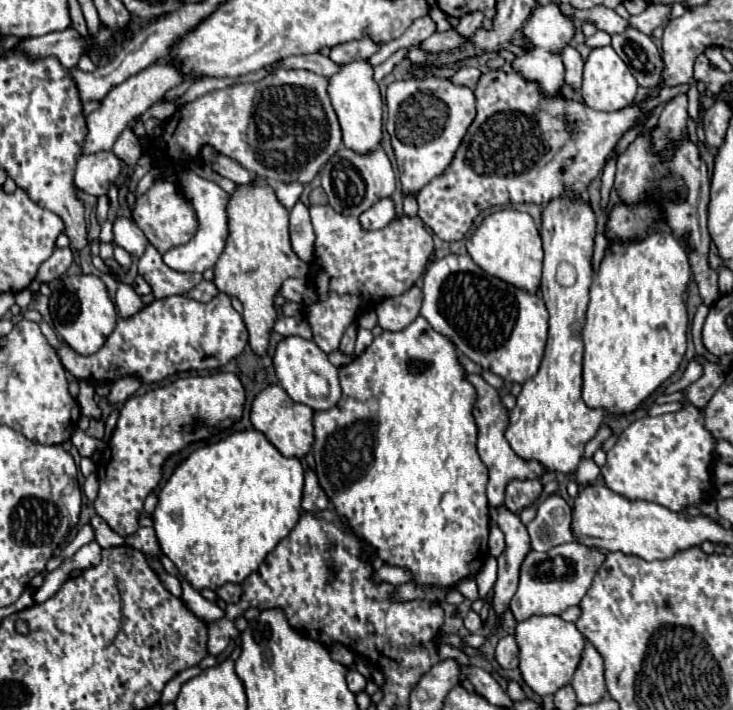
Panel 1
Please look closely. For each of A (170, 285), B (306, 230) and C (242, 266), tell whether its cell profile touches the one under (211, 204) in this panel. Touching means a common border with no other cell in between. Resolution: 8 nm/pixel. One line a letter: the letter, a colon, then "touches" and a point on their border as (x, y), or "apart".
A: touches (176, 270)
B: apart
C: touches (228, 231)

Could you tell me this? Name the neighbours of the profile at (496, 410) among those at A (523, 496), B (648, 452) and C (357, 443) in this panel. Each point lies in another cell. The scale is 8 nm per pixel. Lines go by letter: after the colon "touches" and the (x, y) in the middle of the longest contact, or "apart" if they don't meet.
A: touches (513, 479)
B: apart
C: touches (476, 439)

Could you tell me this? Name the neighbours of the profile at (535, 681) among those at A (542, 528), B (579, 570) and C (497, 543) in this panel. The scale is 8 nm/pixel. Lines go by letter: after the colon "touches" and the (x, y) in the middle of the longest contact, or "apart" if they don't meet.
A: apart
B: touches (537, 615)
C: apart

